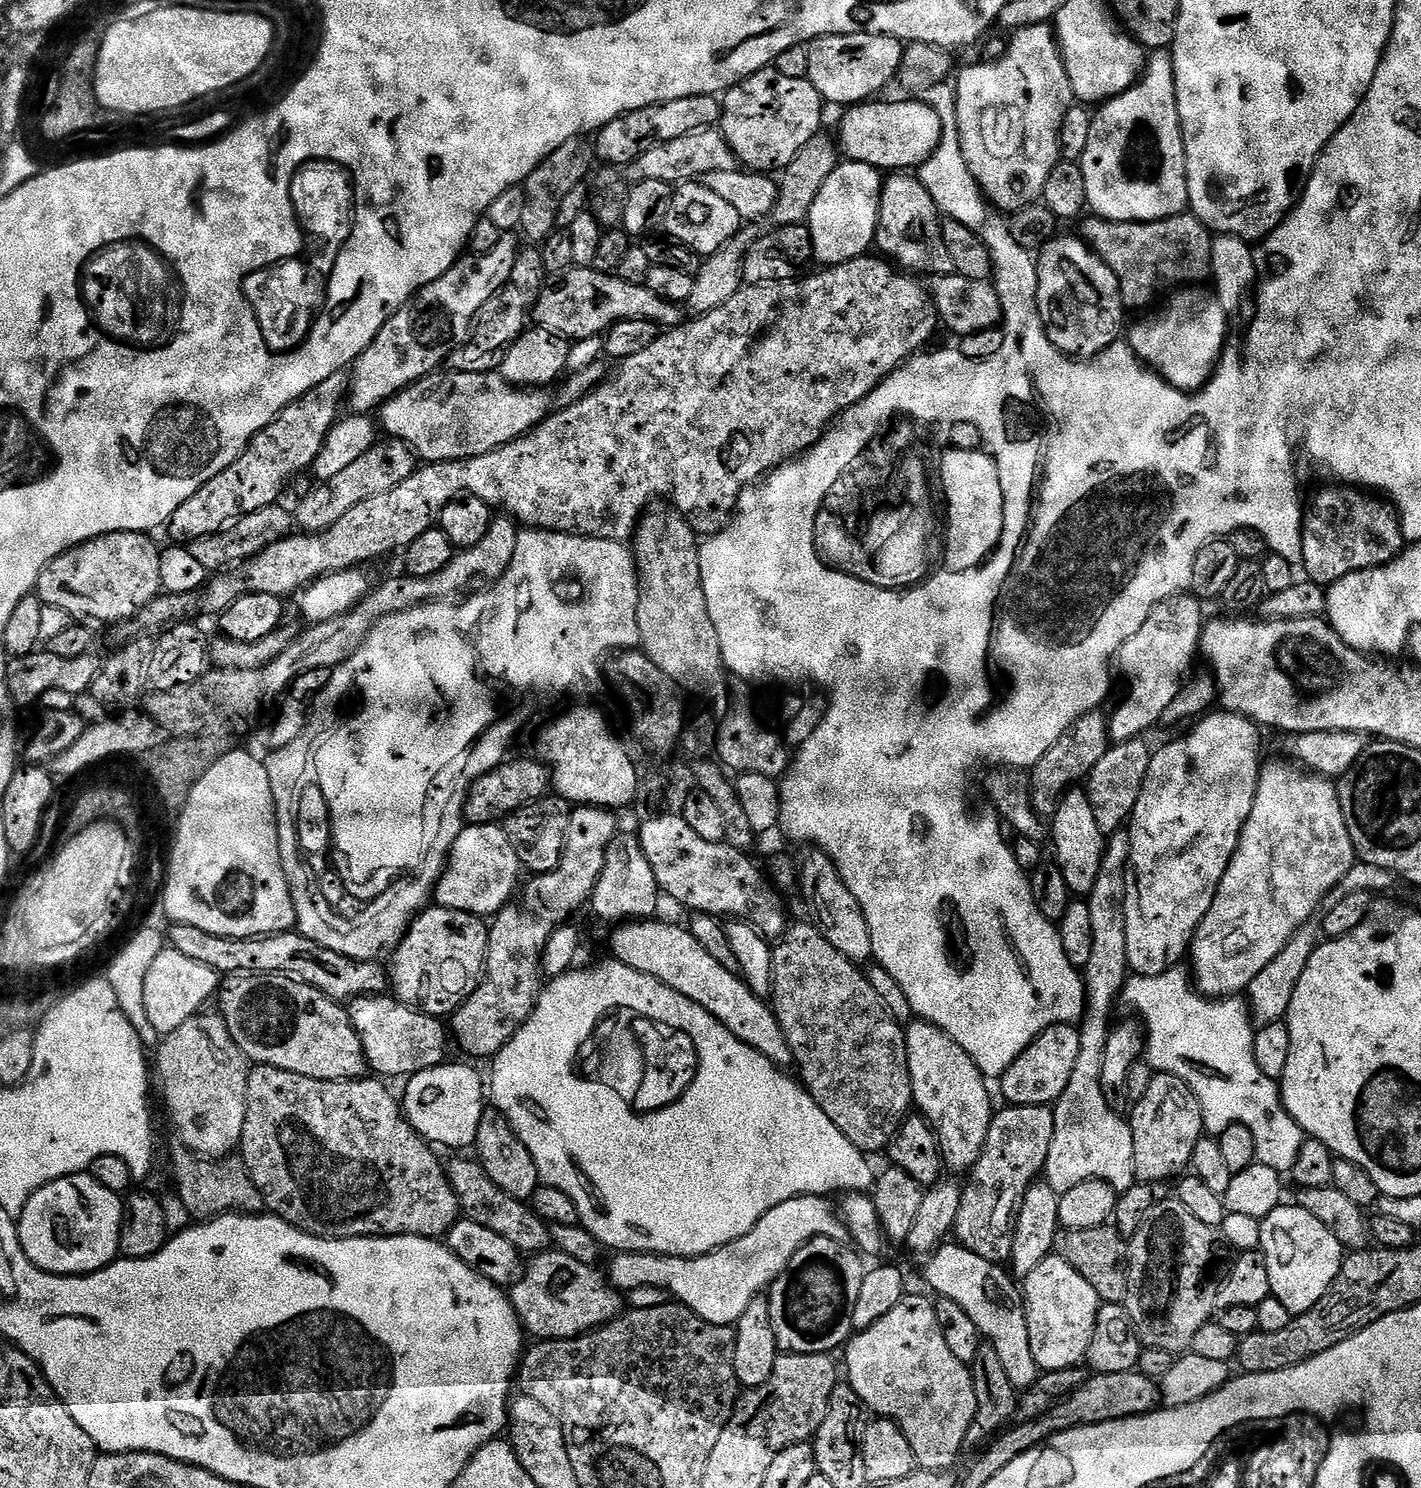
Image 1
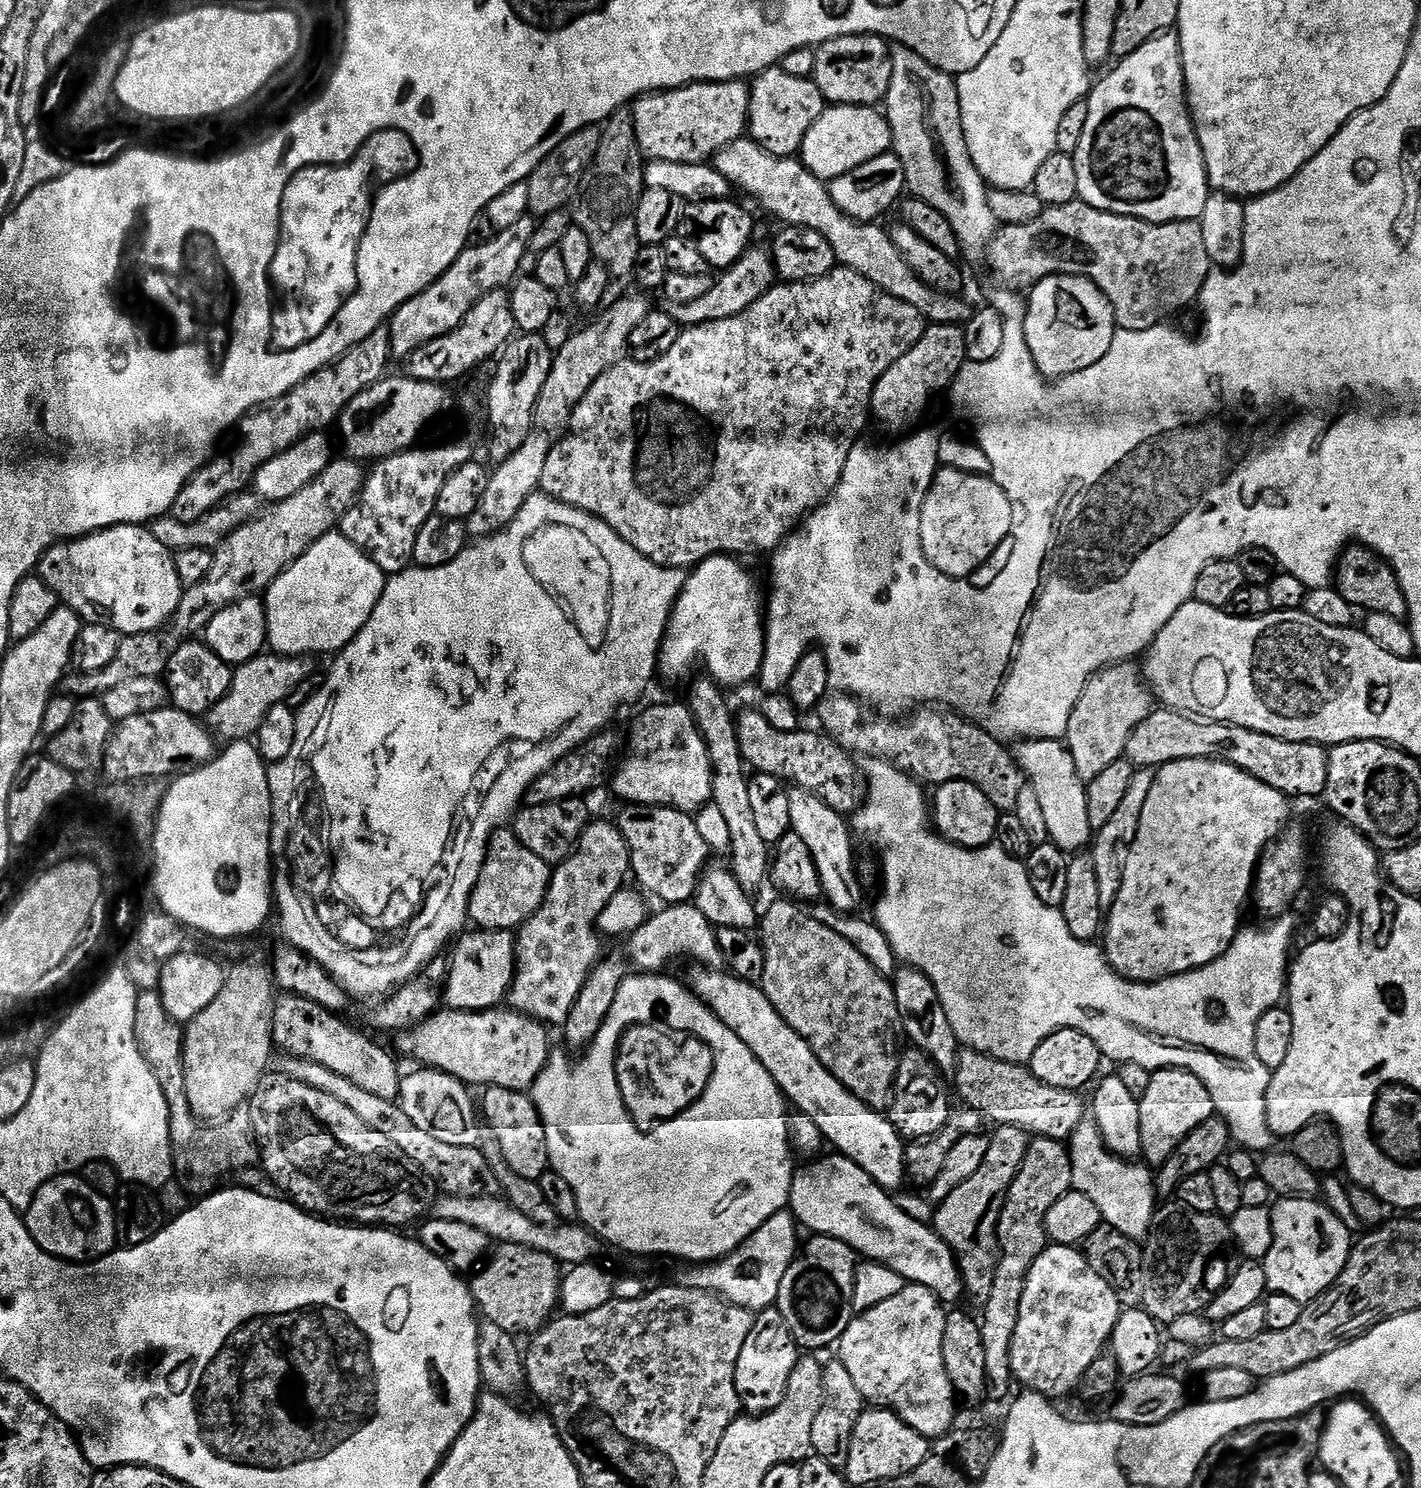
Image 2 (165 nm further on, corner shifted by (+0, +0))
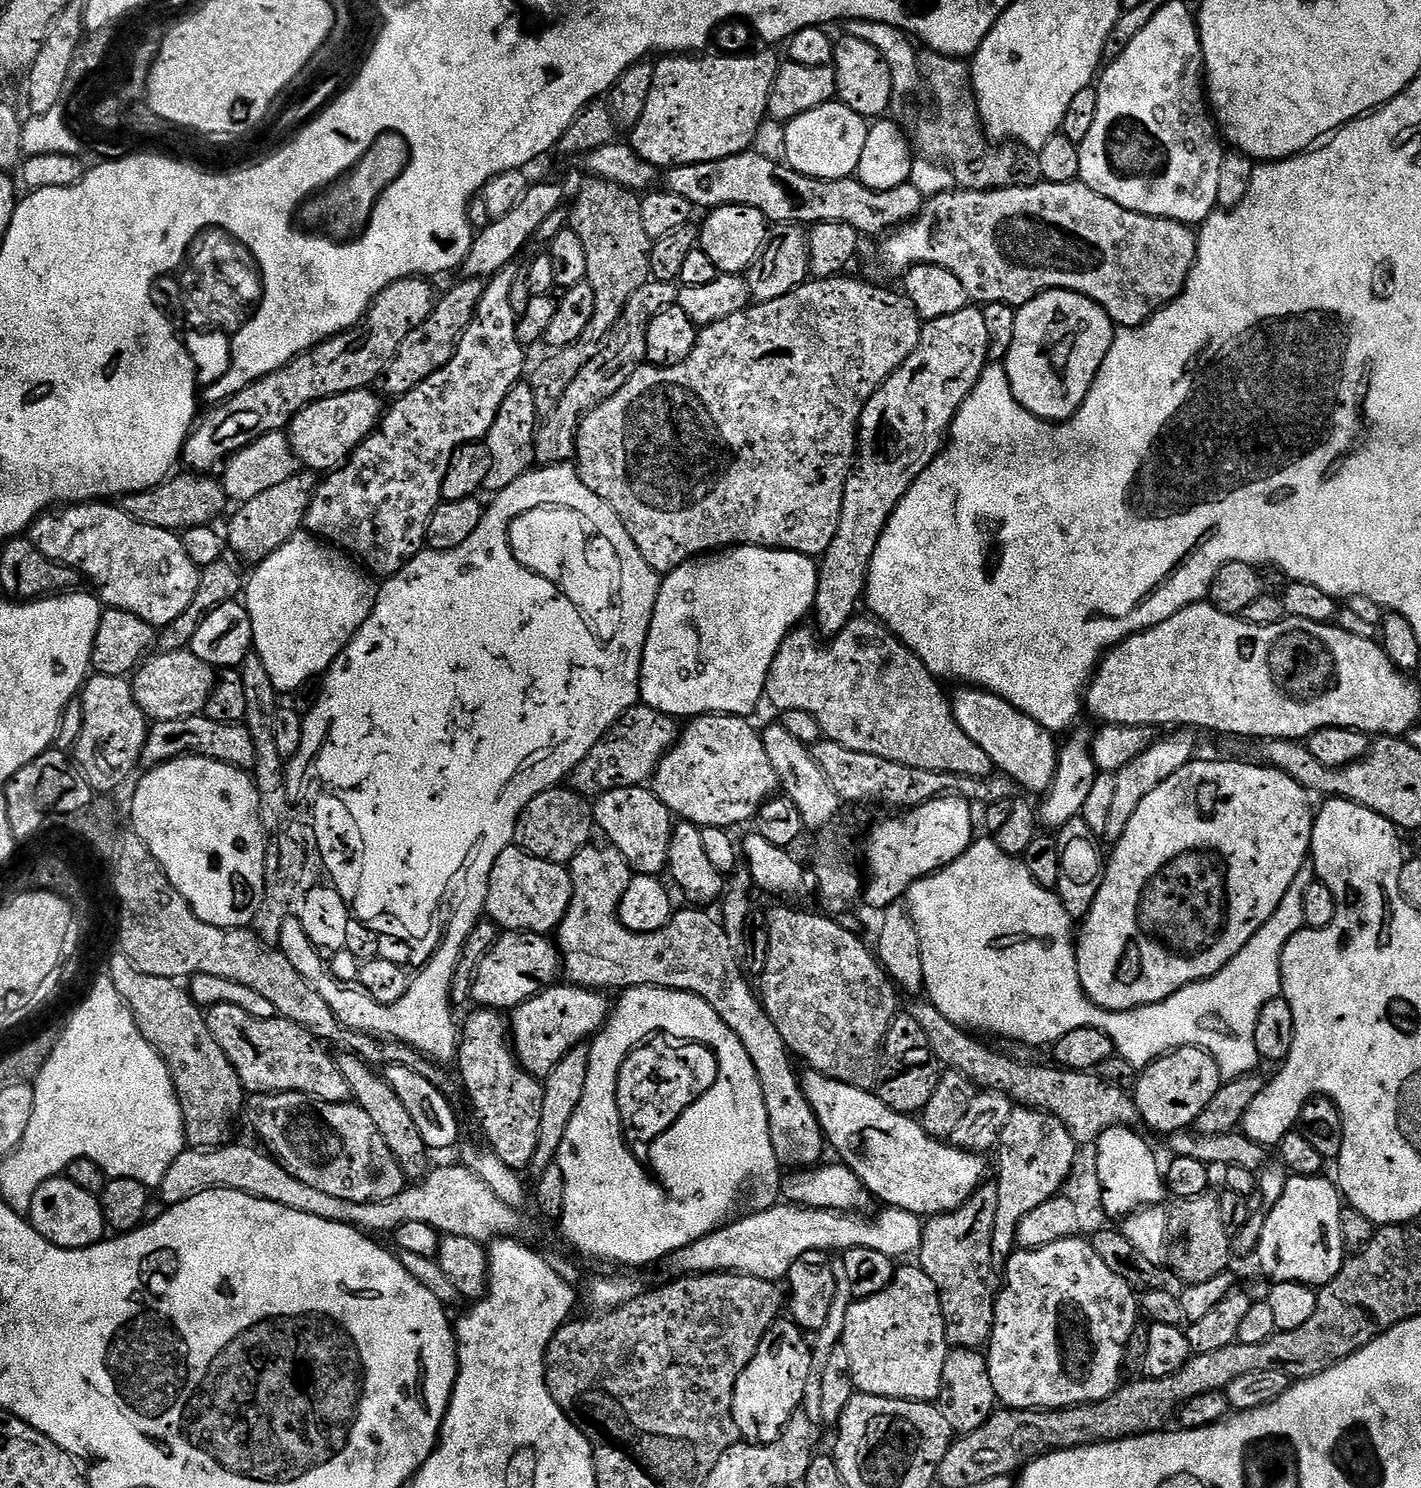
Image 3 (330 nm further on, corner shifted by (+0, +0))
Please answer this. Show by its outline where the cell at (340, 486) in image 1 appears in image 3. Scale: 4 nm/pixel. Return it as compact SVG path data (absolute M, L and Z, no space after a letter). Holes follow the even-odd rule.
M296 476L286 478L286 482L281 482L271 490L262 490L258 497L245 501L239 507L241 509L231 518L226 531L226 544L230 552L232 550L250 566L255 566L301 531L312 492L297 482Z

